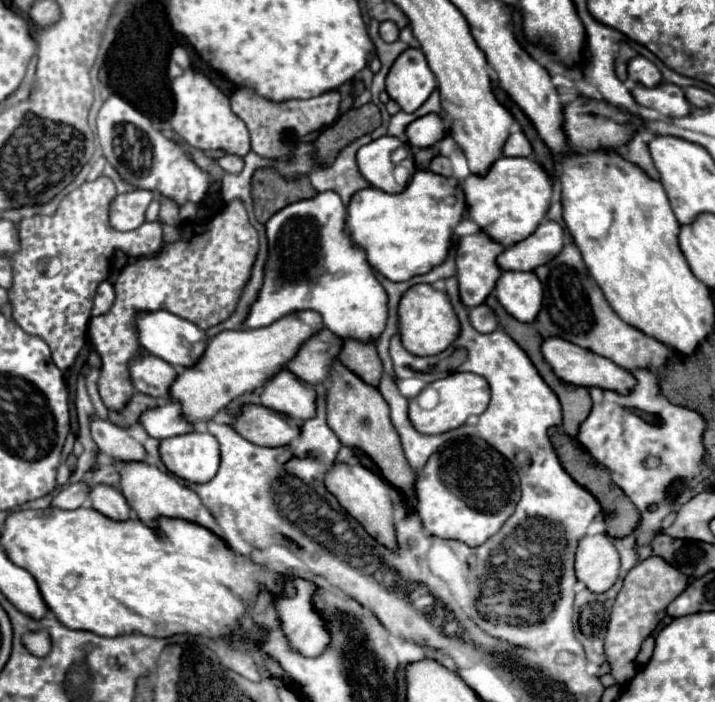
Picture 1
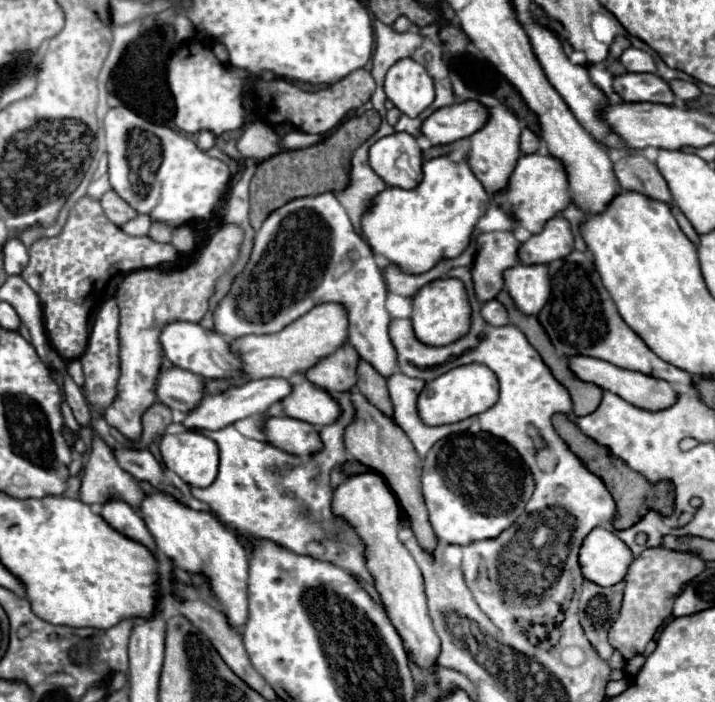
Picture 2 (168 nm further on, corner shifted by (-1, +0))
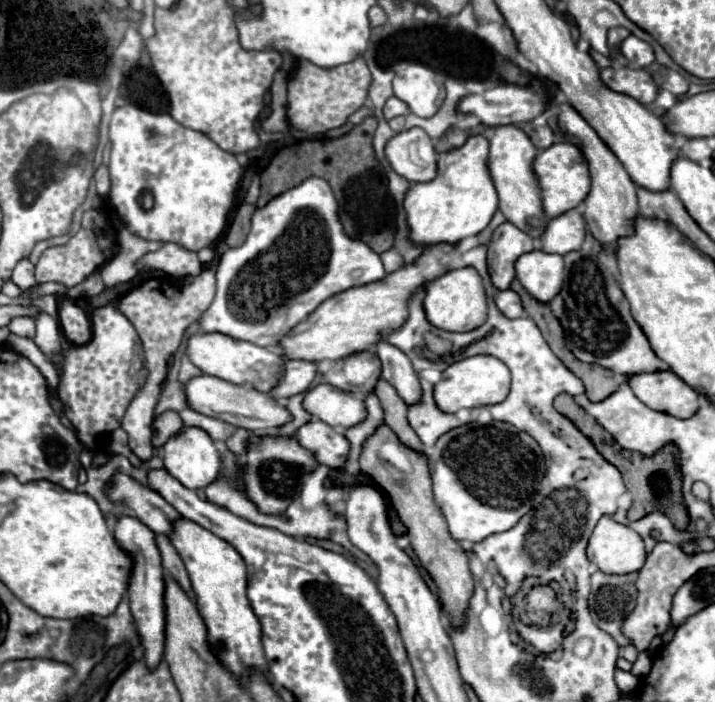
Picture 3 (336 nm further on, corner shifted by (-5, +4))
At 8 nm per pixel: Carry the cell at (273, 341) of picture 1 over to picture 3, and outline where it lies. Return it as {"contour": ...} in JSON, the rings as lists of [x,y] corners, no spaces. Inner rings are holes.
{"contour":[[[446,243],[438,247],[428,247],[420,255],[418,263],[412,263],[410,267],[404,265],[402,269],[386,275],[386,279],[382,281],[332,295],[278,341],[282,357],[320,363],[342,359],[346,355],[352,355],[354,351],[372,349],[380,335],[392,331],[394,327],[398,327],[398,323],[402,323],[402,319],[406,319],[406,303],[410,299],[410,291],[444,273],[444,267],[438,263],[438,259],[452,249],[454,247],[446,247]]]}

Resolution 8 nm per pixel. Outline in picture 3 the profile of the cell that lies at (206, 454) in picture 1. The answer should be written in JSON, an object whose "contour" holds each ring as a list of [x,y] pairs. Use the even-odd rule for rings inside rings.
{"contour":[[[184,427],[164,445],[164,467],[188,489],[204,489],[220,475],[220,455],[210,435],[198,427]]]}

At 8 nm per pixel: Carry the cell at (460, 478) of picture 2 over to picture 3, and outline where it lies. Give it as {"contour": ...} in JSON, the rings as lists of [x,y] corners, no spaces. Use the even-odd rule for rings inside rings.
{"contour":[[[492,421],[484,427],[456,427],[454,431],[448,431],[446,435],[442,435],[442,439],[438,439],[438,443],[434,443],[432,451],[428,453],[428,465],[432,475],[434,499],[448,523],[450,535],[456,541],[470,543],[478,543],[492,533],[512,529],[532,509],[532,499],[538,493],[540,479],[544,479],[546,471],[544,455],[538,443],[528,433],[500,421]]]}

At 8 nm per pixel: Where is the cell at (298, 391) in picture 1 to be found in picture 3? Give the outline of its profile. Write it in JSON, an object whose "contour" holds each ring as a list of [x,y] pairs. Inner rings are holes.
{"contour":[[[318,383],[310,391],[306,391],[302,405],[314,419],[320,419],[330,427],[340,429],[358,425],[366,417],[362,399],[354,397],[352,393],[330,387],[328,383]]]}

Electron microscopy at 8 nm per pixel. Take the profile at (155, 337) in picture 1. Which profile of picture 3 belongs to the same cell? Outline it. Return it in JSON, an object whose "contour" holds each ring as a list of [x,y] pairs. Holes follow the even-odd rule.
{"contour":[[[194,333],[186,341],[186,355],[188,359],[206,375],[214,375],[218,379],[224,379],[234,385],[254,383],[254,387],[262,393],[270,391],[270,383],[282,375],[284,359],[266,347],[258,347],[248,341],[240,341],[234,337],[228,337],[224,333]]]}

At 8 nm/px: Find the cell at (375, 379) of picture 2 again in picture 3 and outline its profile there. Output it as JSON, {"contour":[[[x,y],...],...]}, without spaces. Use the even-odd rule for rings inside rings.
{"contour":[[[378,379],[376,387],[374,387],[376,397],[380,399],[380,405],[384,409],[384,421],[386,425],[400,437],[400,441],[416,451],[424,453],[424,447],[418,439],[418,435],[414,435],[410,423],[406,423],[406,413],[404,413],[404,401],[402,397],[394,391],[394,387],[390,383],[386,383],[384,379]]]}

